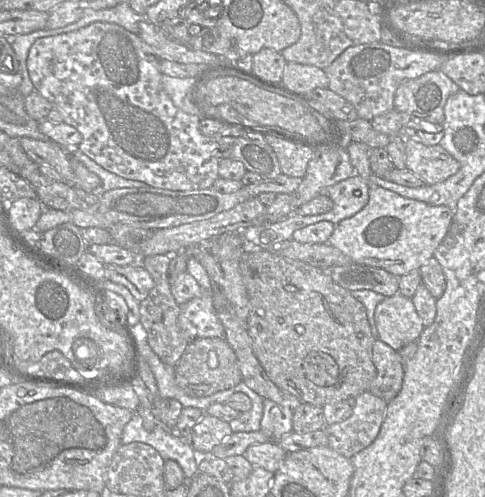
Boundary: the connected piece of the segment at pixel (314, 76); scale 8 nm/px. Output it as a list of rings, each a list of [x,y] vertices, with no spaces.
[[[287,62],[281,81],[288,89],[304,94],[316,88],[328,88],[329,85],[323,69],[295,62]]]

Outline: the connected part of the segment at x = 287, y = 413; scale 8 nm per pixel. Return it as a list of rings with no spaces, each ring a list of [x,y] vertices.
[[[263,400],[263,416],[260,424],[260,431],[270,438],[270,441],[277,442],[283,436],[293,432],[293,410],[281,406],[272,400]]]

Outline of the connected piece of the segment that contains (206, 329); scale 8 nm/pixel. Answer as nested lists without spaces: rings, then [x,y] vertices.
[[[203,292],[179,307],[178,323],[190,342],[205,337],[225,339],[225,329],[217,316],[209,292]]]

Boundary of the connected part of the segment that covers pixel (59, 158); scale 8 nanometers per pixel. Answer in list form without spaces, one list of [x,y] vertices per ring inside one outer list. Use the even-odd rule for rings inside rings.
[[[28,137],[18,139],[26,154],[36,164],[47,164],[56,169],[63,177],[63,181],[73,185],[74,172],[71,167],[67,150],[54,141],[41,141]]]

